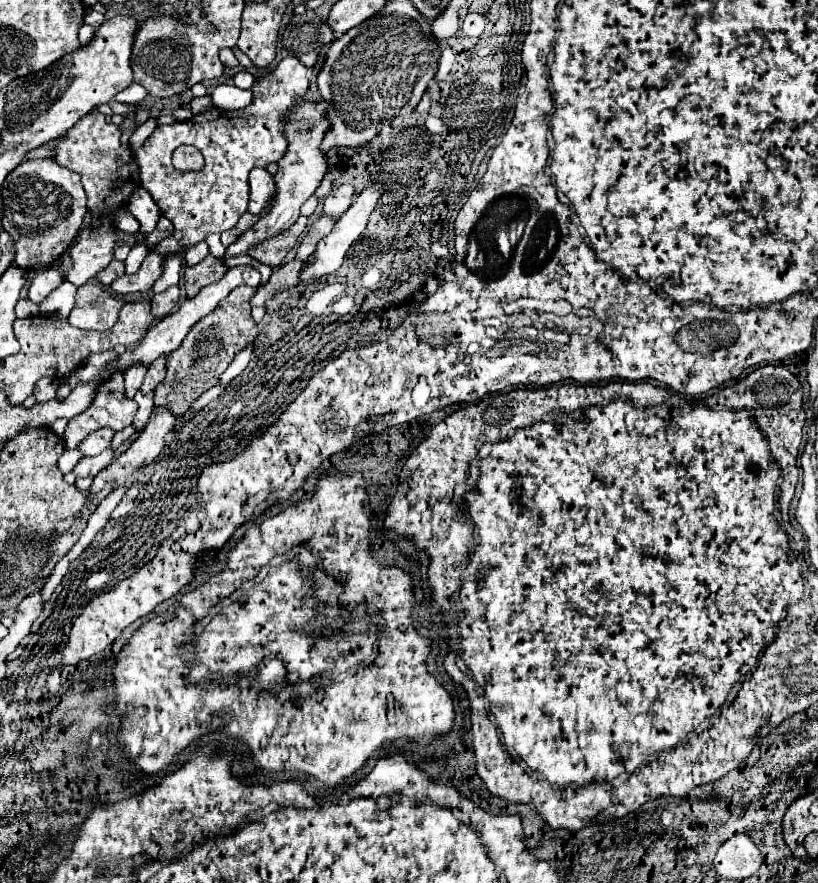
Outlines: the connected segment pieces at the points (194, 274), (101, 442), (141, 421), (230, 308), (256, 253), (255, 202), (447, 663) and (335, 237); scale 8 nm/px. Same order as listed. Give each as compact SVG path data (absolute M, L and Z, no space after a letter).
M206 256L196 266L186 266L184 270L184 286L186 286L186 298L194 298L204 286L220 280L226 274L226 264L218 264L218 258Z
M100 428L96 432L92 432L82 444L80 444L80 450L86 450L86 456L96 456L100 454L102 450L106 450L114 438L114 430L112 428Z
M138 392L138 394L134 396L134 400L136 400L136 404L138 404L138 412L136 412L136 418L134 418L134 426L136 426L136 430L140 432L140 430L146 426L146 420L148 420L150 414L152 414L154 394L142 394L142 392Z
M238 286L232 290L214 312L210 312L206 318L196 322L190 332L186 334L184 342L178 350L170 352L166 358L166 384L178 386L178 404L164 404L174 406L174 416L182 416L190 404L202 396L208 388L218 384L220 374L230 366L232 358L256 338L256 322L250 314L250 298L256 294L256 288Z
M300 216L296 220L296 224L292 224L286 232L270 238L270 240L264 240L260 242L258 246L250 248L250 256L252 258L260 258L262 264L268 264L268 266L280 266L284 256L288 254L288 250L292 250L292 246L298 242L298 236L302 234L302 230L306 228L306 216Z
M254 168L248 178L250 186L250 202L248 202L248 212L250 214L260 214L266 206L266 202L274 196L274 180L266 168Z
M450 650L448 654L446 654L446 658L444 658L444 668L446 668L446 672L450 674L450 678L454 680L454 682L458 682L458 684L462 684L464 686L464 672L458 667L456 662L454 662L454 652Z
M370 184L370 188L366 186L362 192L356 194L354 204L338 218L334 230L332 230L322 242L318 242L318 248L316 248L316 252L312 254L312 260L308 262L308 266L306 266L306 268L302 270L302 274L300 274L300 280L302 280L302 282L312 280L312 278L320 278L320 276L324 276L324 274L334 274L334 272L342 266L342 262L344 262L344 258L346 258L350 246L364 234L364 230L366 230L366 226L368 226L368 222L370 222L370 216L372 216L372 212L374 212L374 206L378 206L378 202L376 202L378 196L376 196L374 190L380 190L380 188L372 188L372 186L374 186L374 184Z

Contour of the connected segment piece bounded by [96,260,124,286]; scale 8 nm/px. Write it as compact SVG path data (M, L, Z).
M112 260L104 270L98 272L98 280L104 284L104 286L110 286L118 276L124 274L124 262L118 262L118 260Z

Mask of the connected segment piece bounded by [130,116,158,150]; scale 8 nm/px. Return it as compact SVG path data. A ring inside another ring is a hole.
M152 116L146 124L142 124L142 126L132 134L132 138L130 138L130 148L132 148L132 150L138 150L138 148L144 144L144 140L154 132L156 126L158 126L158 124L156 124L156 116Z

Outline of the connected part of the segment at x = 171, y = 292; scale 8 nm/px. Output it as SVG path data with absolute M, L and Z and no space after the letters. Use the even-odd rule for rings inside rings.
M172 286L168 288L166 292L162 294L156 294L152 298L152 314L160 320L164 316L168 316L176 306L178 306L178 300L180 300L180 288L178 286Z

